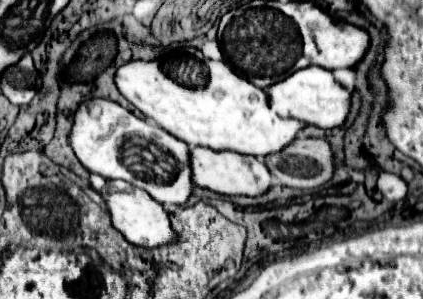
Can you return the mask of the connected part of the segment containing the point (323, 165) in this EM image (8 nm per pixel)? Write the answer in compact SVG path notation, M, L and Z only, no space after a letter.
M297 138L291 146L281 152L265 156L267 168L273 172L273 182L289 188L309 190L327 184L335 174L335 154L325 138Z

